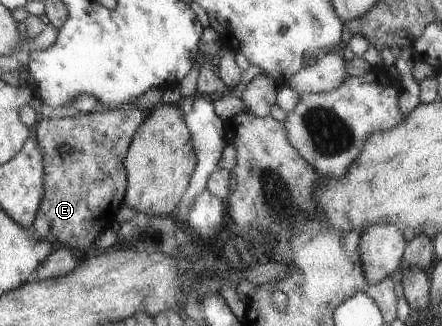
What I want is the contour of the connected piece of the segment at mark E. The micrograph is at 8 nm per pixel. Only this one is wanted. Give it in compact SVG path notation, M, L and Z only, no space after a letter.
M99 106L87 113L81 112L79 117L39 117L35 121L31 134L35 137L43 157L43 197L29 228L35 239L43 239L50 244L57 241L67 249L82 255L101 233L110 229L115 211L122 204L126 187L123 157L131 137L146 116L137 107L113 109L109 106Z

